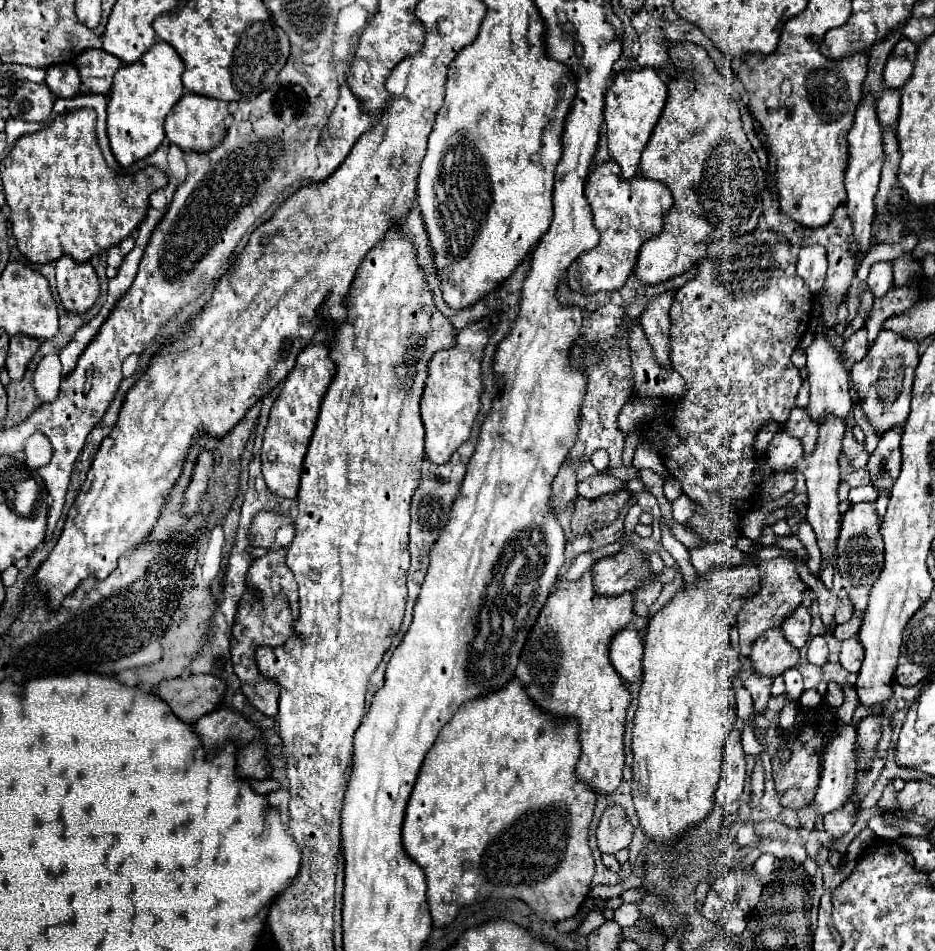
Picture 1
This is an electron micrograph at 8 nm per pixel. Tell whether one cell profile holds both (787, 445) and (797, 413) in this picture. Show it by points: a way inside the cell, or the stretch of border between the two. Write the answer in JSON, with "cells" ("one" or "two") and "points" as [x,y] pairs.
{"cells":"two","points":[[782,428],[786,432],[788,432],[788,434],[791,434],[792,436],[795,436],[796,438],[799,438],[802,441],[803,457]]}

